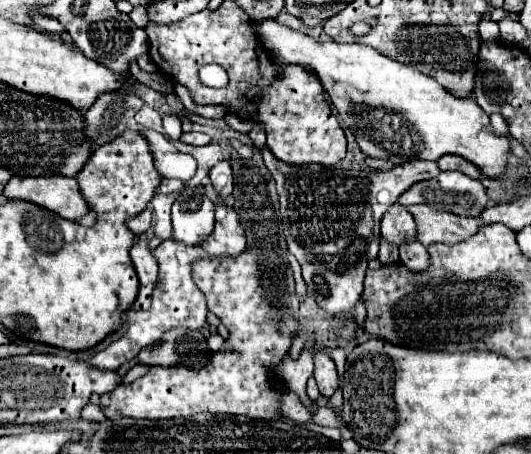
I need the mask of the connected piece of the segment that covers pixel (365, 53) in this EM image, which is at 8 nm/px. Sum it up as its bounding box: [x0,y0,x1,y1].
[255,19,511,179]

